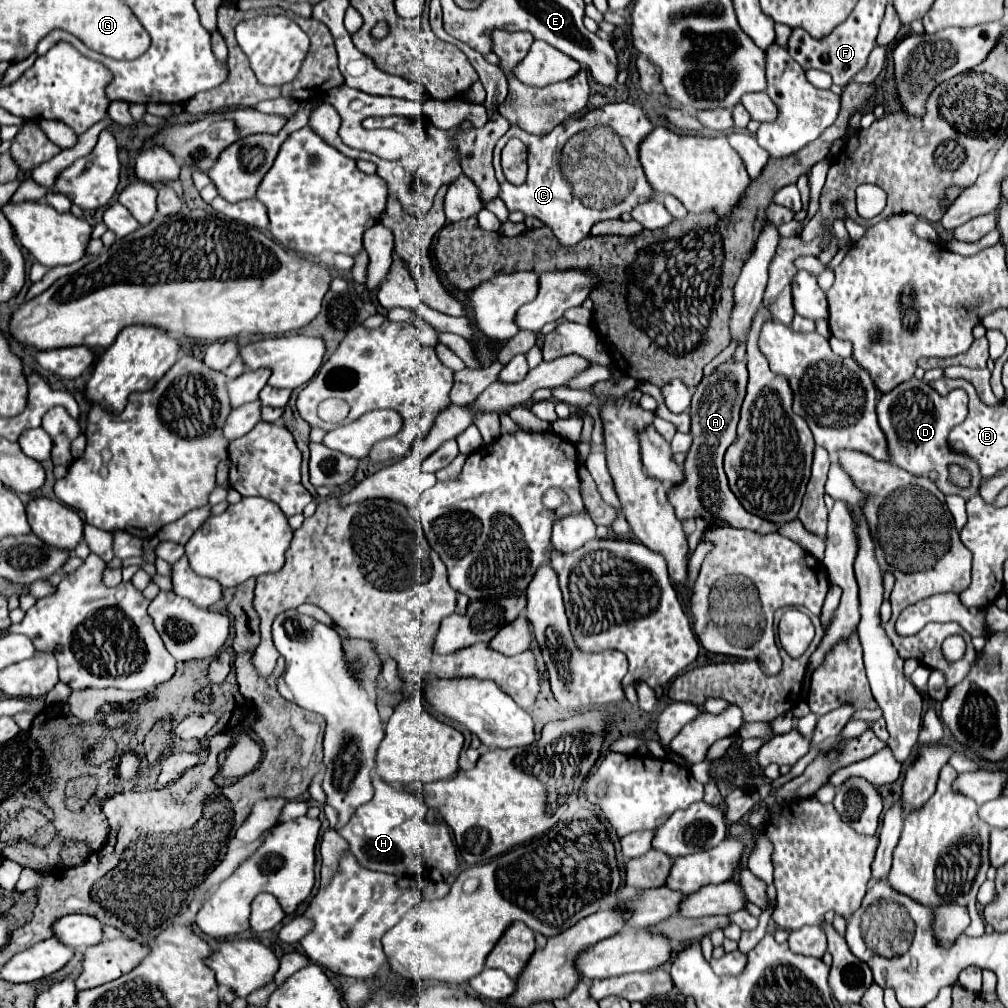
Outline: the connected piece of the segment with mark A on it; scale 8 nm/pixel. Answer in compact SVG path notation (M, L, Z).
M727 361L719 365L719 369L701 381L701 385L693 391L693 403L691 403L691 435L693 445L687 453L683 471L685 471L685 485L681 489L669 489L669 501L675 507L677 517L683 521L687 517L701 515L705 519L721 517L731 527L737 529L751 529L757 533L773 533L777 531L771 521L763 521L761 517L755 517L743 509L739 499L731 493L727 485L727 477L723 473L723 455L727 447L737 439L737 423L739 423L739 411L745 397L745 385L747 385L747 369L743 363Z

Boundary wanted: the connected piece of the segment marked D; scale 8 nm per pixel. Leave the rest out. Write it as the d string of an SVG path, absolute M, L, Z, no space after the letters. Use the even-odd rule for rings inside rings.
M911 379L901 385L897 385L893 391L885 393L879 403L877 403L877 415L879 415L879 425L887 433L887 441L891 445L891 463L897 467L903 467L909 473L923 475L935 469L939 473L939 483L941 491L945 495L961 495L963 499L971 497L971 493L979 491L979 467L971 457L959 455L949 449L947 445L947 435L949 431L959 425L969 411L969 397L963 389L953 389L949 395L941 397L935 393L925 381L921 379ZM949 465L961 465L963 469L971 471L971 485L969 487L957 487L949 479Z

